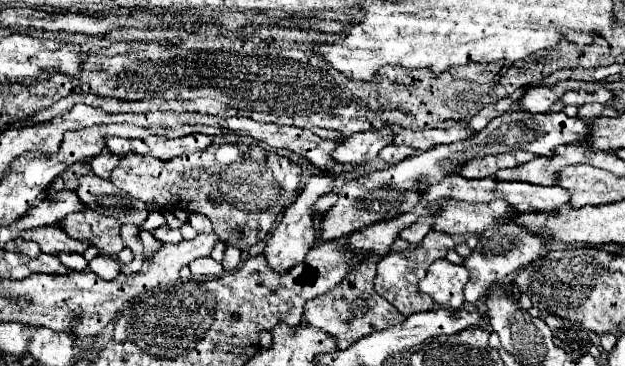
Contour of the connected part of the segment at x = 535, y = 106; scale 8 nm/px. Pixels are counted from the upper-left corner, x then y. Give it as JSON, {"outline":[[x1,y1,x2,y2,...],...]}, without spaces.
{"outline":[[561,81,555,85,529,85,525,89,525,95,521,95,519,105,523,111,529,113,547,113,549,107,567,91,577,89,577,87,585,87,589,91,595,91,597,87,601,87,603,83,583,83,583,81]]}

